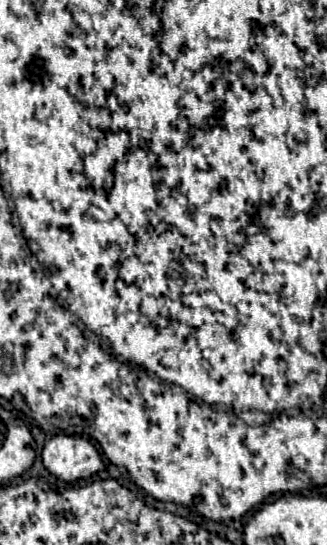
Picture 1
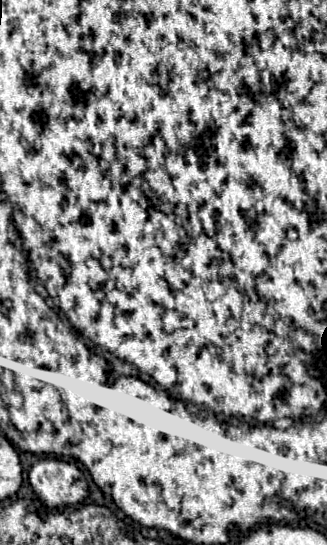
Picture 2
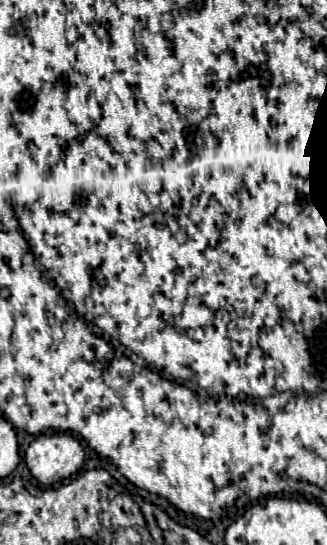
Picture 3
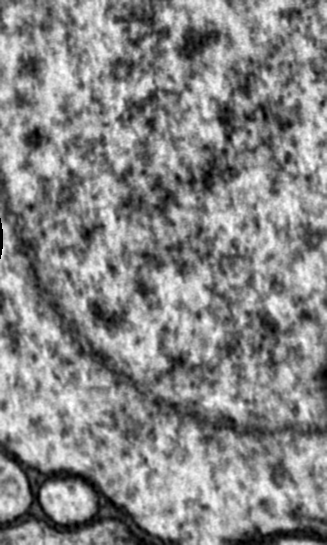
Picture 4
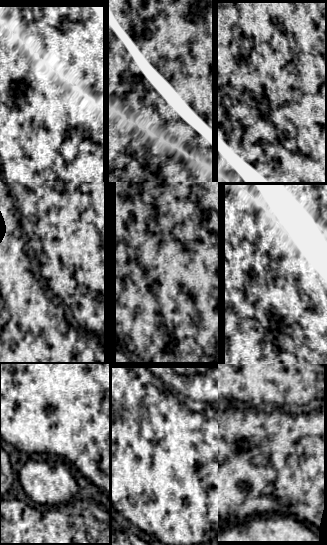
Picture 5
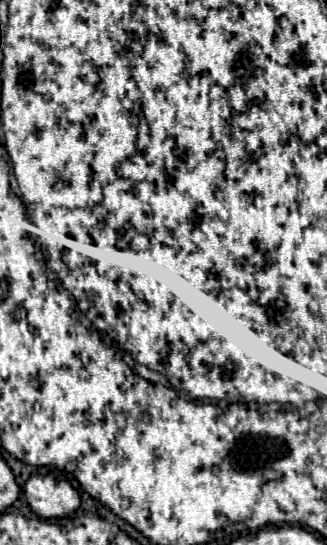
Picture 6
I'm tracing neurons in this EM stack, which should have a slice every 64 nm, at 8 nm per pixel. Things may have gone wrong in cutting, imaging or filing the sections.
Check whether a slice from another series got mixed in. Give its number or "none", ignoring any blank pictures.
none

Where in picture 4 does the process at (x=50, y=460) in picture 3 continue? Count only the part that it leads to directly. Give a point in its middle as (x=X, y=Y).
(x=68, y=502)

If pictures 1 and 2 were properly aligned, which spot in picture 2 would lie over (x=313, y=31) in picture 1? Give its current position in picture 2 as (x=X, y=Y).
(x=311, y=43)

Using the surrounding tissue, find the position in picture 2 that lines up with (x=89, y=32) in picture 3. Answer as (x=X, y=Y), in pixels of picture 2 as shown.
(x=108, y=45)

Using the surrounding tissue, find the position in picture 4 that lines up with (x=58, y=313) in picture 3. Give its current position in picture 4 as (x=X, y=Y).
(x=64, y=352)

